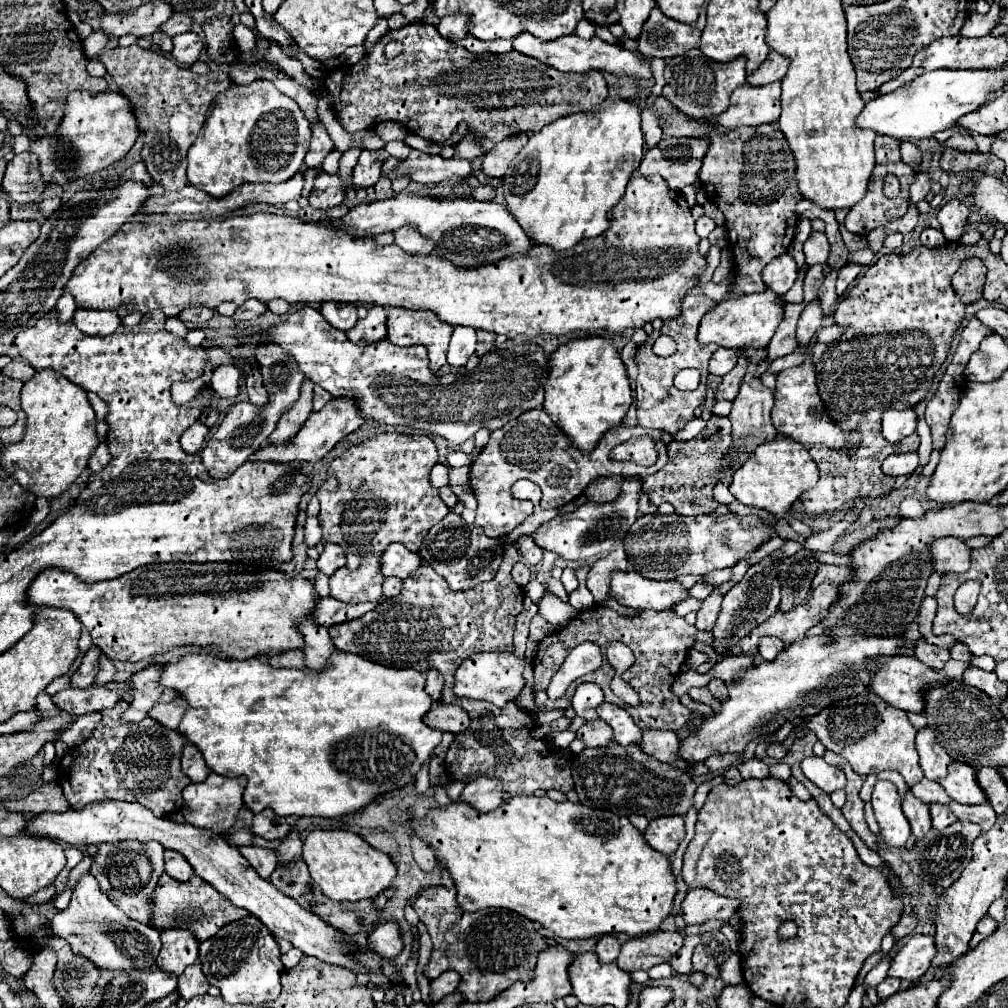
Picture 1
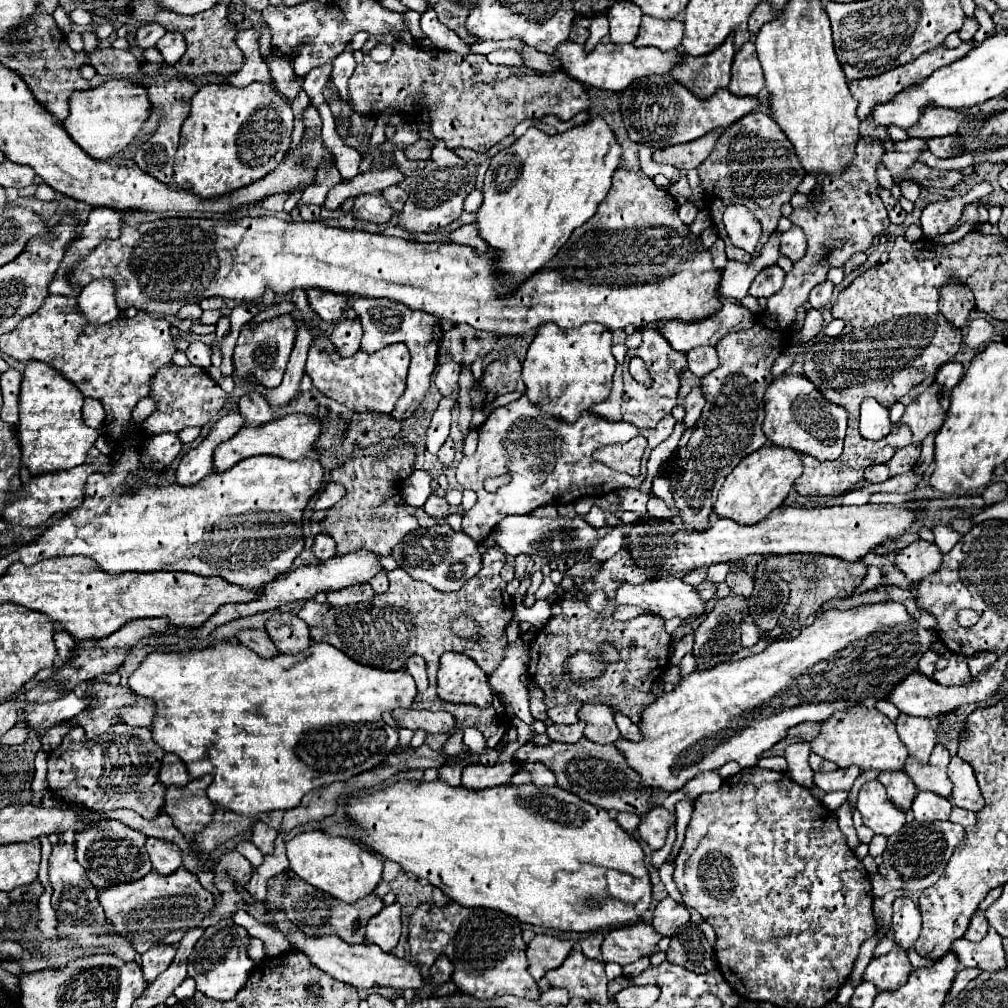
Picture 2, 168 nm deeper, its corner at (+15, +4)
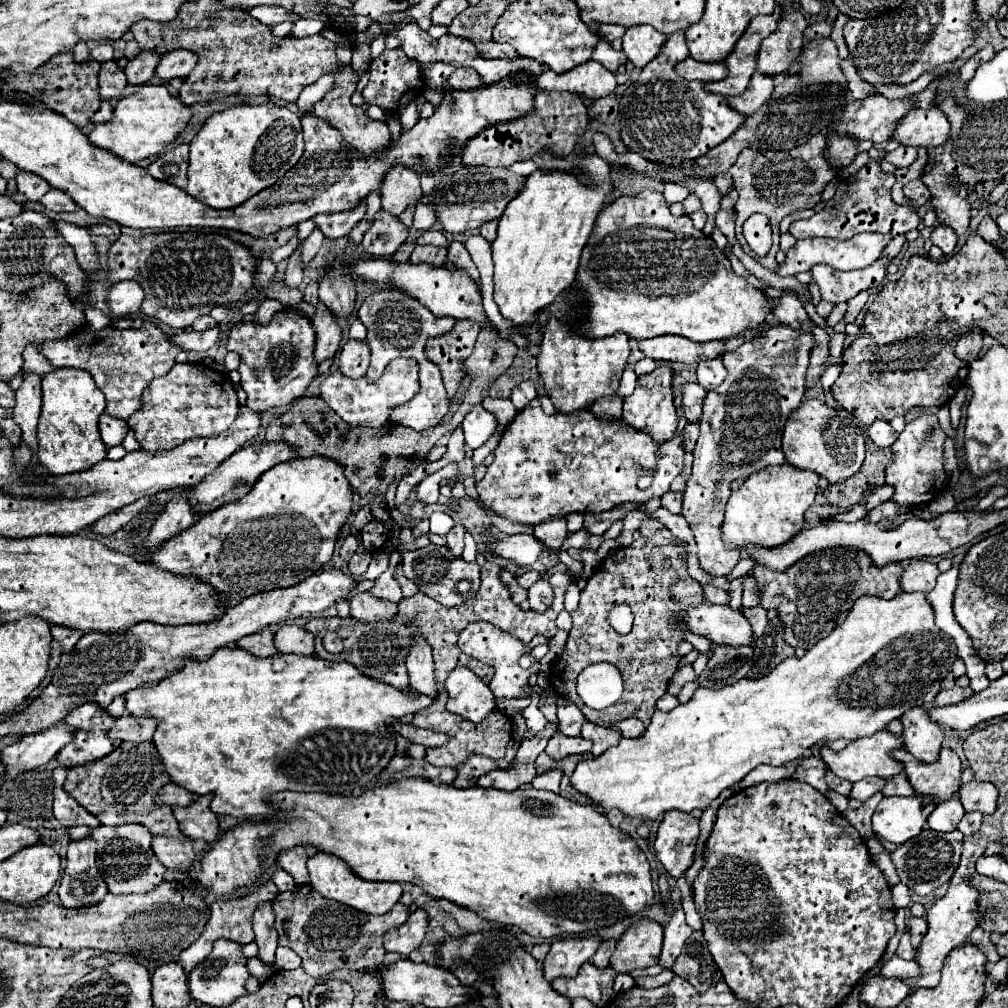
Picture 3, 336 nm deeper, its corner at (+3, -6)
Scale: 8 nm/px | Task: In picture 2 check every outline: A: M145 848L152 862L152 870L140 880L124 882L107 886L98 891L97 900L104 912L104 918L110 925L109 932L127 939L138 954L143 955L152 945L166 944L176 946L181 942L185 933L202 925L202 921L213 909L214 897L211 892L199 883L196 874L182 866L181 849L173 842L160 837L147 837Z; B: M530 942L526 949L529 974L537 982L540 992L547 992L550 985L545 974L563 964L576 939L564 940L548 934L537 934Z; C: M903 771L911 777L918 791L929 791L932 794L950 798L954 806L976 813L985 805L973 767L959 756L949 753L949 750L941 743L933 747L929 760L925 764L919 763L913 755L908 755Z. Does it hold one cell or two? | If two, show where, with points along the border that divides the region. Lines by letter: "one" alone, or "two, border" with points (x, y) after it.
A: two, border (181, 867), (166, 875), (159, 873), (154, 868), (152, 869)
B: one
C: two, border (952, 755), (946, 767), (946, 774), (952, 786), (949, 797)

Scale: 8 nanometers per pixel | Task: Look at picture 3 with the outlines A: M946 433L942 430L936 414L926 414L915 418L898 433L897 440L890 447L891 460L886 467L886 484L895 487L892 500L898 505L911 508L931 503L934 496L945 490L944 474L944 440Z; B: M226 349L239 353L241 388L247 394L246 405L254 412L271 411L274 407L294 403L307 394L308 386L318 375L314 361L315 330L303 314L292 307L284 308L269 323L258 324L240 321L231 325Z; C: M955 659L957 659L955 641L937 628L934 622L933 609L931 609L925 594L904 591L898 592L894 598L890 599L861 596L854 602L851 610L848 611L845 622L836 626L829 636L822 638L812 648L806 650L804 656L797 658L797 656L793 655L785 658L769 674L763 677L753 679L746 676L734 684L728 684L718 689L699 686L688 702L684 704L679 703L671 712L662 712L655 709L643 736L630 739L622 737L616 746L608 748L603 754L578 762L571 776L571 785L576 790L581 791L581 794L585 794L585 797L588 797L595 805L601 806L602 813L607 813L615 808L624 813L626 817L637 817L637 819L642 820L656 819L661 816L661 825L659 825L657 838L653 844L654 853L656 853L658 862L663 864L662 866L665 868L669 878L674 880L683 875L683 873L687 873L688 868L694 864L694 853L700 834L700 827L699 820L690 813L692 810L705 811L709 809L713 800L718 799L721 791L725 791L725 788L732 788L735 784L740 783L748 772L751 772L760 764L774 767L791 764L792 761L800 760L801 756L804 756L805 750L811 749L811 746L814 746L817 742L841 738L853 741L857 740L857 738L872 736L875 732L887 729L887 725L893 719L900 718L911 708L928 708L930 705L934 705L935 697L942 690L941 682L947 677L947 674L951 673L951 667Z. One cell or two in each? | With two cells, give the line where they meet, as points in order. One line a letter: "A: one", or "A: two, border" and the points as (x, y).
A: one
B: one
C: two, border (689, 813), (668, 809), (661, 816)

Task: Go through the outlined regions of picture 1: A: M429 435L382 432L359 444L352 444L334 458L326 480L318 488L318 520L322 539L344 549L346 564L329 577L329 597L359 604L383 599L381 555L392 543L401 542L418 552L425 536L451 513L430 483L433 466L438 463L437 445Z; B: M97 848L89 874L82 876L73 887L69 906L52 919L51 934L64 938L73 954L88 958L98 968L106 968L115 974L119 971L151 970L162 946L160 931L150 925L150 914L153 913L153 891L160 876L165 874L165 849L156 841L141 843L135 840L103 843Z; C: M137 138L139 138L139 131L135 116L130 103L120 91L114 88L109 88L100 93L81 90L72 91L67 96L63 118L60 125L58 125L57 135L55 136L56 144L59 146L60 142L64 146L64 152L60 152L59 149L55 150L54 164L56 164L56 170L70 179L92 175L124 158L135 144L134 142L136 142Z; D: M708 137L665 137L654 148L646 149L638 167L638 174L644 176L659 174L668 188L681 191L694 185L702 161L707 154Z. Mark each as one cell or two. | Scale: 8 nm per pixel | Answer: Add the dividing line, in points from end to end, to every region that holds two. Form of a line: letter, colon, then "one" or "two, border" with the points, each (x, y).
A: one
B: two, border (89, 872), (96, 880), (100, 890), (129, 917), (149, 924)
C: one
D: one

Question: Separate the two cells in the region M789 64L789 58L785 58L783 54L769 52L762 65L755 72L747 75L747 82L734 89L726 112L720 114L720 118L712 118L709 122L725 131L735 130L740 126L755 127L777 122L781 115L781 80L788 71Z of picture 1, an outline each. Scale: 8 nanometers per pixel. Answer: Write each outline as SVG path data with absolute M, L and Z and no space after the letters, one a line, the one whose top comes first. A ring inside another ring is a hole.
M771 51L762 65L755 72L747 75L747 82L752 86L764 86L771 82L781 81L789 67L789 58L779 52Z
M781 81L764 86L752 86L749 82L735 88L730 97L730 106L720 118L709 122L725 131L740 126L773 124L781 115Z

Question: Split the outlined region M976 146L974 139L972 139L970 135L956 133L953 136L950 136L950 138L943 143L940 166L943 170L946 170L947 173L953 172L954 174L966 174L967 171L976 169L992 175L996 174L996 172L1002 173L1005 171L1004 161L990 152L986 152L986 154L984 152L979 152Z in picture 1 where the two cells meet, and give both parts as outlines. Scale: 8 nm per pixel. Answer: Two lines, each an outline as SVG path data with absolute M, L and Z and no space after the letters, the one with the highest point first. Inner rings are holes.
M956 133L953 136L950 136L944 143L943 149L955 149L962 150L966 152L971 152L976 150L977 145L974 142L974 139L969 135Z
M943 149L940 166L947 173L966 174L970 170L980 170L987 174L1005 171L1005 163L990 152L979 152L978 149L971 152L955 149Z

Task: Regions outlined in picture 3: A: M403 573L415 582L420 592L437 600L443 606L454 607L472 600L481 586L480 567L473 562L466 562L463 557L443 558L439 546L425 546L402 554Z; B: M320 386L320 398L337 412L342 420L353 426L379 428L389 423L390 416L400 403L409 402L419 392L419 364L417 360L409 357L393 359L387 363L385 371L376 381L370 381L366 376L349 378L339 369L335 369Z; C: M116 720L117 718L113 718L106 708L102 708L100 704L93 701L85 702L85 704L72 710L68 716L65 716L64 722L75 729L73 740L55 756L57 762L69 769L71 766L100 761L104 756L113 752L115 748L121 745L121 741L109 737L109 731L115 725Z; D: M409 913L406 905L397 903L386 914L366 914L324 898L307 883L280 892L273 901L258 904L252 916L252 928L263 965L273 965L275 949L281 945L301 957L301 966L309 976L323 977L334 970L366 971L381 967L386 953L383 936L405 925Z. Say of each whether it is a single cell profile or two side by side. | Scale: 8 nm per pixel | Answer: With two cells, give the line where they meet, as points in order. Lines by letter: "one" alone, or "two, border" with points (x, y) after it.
A: one
B: one
C: one
D: two, border (273, 901), (273, 922), (278, 944)

